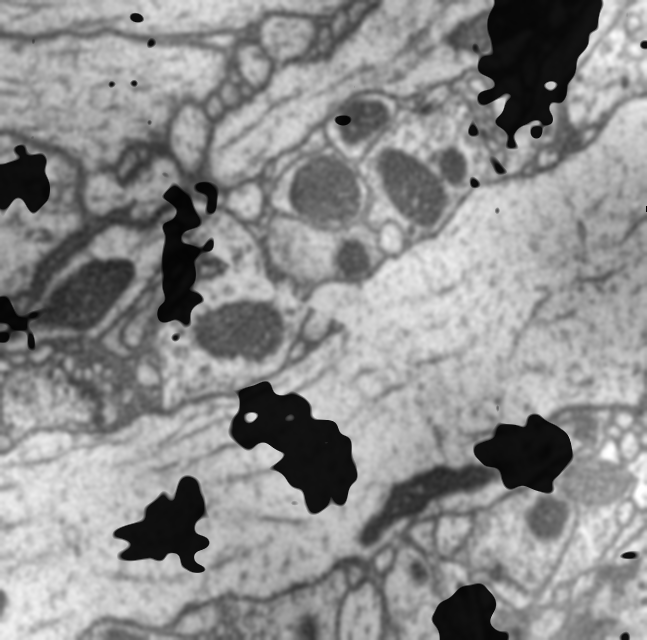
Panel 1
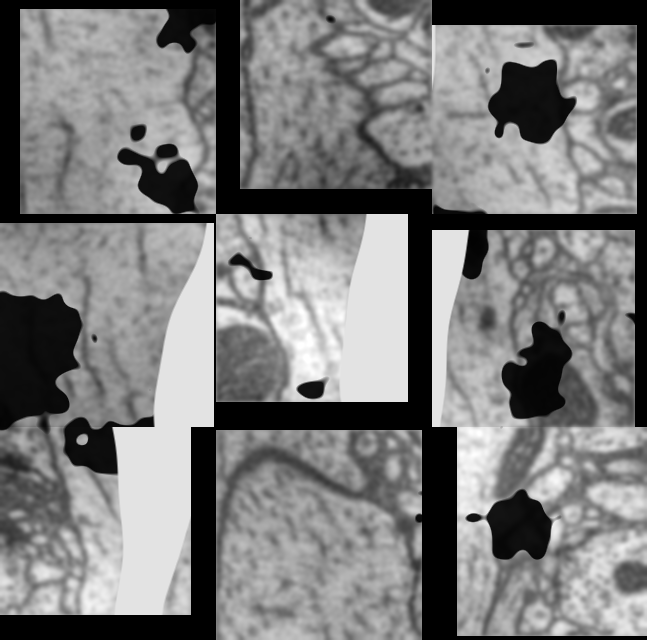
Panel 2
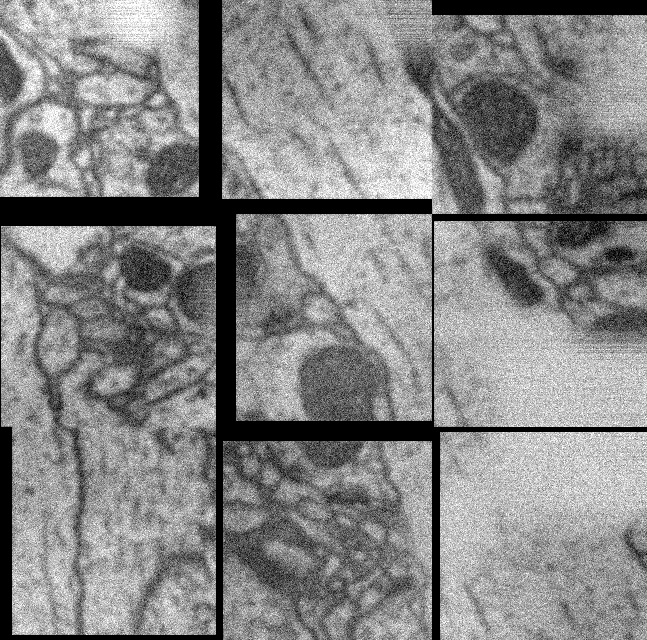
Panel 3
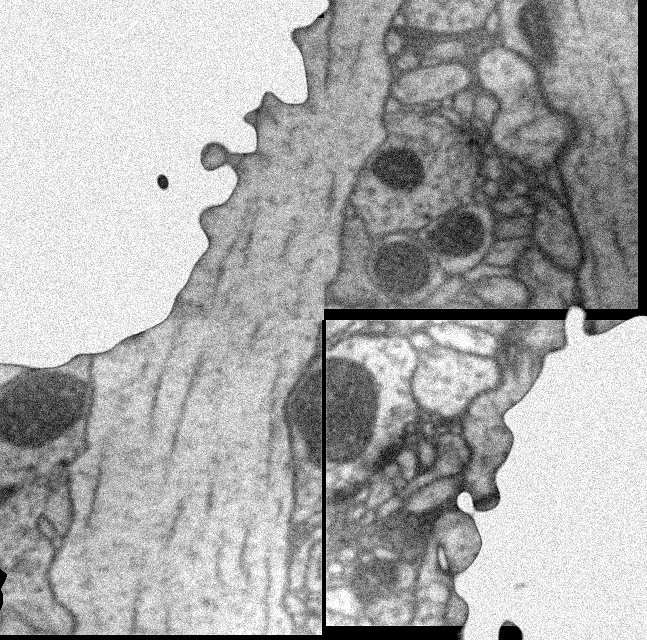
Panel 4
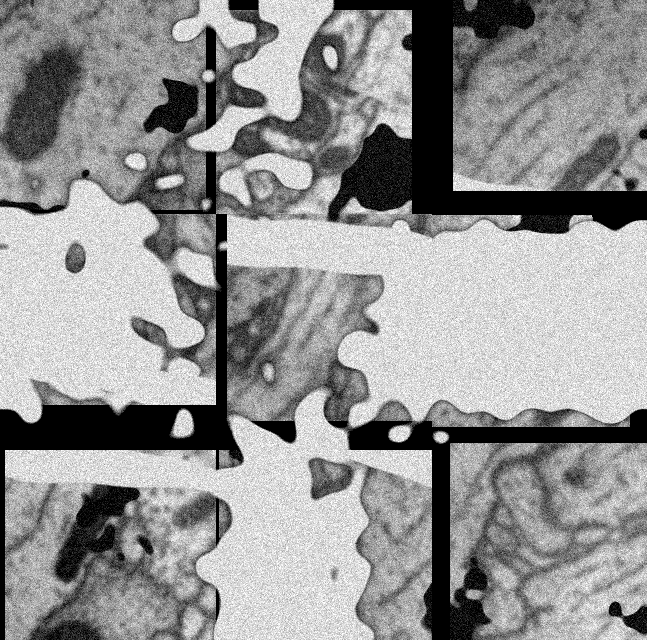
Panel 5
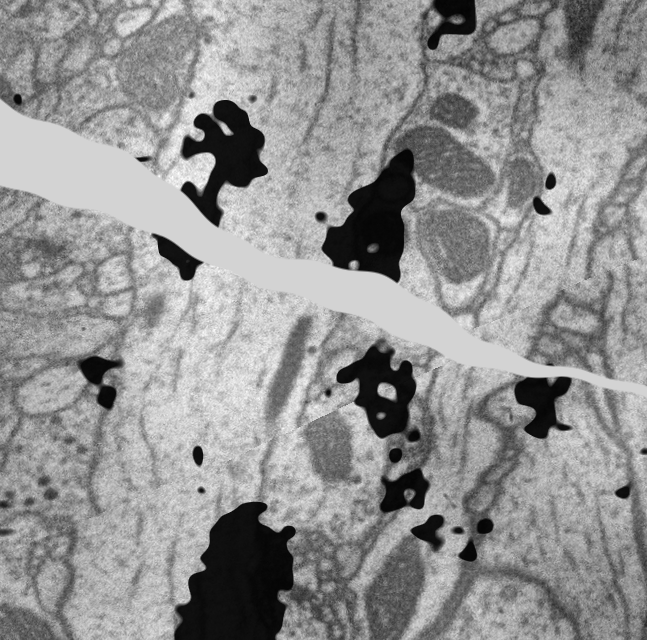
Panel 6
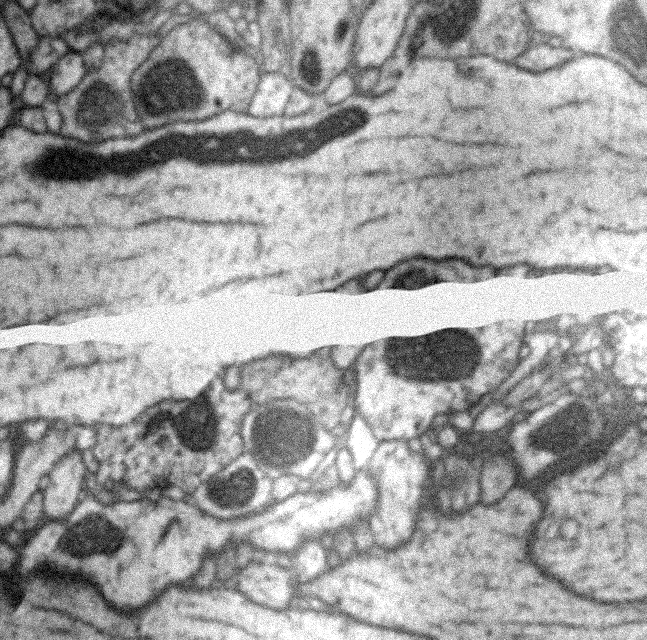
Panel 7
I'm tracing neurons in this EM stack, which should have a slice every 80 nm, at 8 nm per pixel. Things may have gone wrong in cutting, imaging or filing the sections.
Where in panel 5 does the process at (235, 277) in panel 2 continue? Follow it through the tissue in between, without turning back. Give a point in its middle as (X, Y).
(132, 546)

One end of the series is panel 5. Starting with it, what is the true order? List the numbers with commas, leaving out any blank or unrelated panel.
5, 6, 1, 7, 3, 4, 2

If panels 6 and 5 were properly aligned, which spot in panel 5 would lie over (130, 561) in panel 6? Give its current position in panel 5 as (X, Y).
(605, 7)

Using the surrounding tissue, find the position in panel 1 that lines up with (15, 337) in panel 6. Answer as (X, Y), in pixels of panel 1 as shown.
(421, 633)

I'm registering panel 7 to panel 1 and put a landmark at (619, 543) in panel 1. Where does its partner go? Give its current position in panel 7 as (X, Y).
(105, 33)

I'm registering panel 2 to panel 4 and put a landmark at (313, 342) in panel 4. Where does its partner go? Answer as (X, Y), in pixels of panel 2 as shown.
(267, 305)

